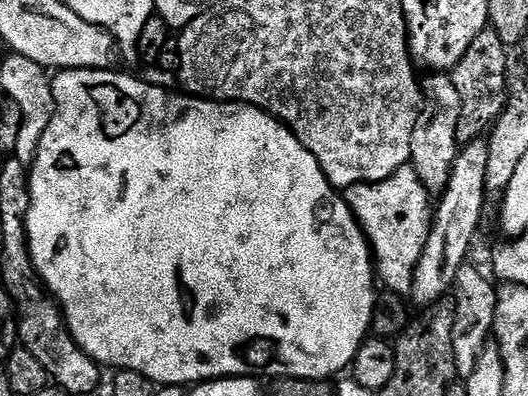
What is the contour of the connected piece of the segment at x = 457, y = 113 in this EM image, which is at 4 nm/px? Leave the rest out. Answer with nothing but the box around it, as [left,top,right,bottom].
[409,72,461,196]

